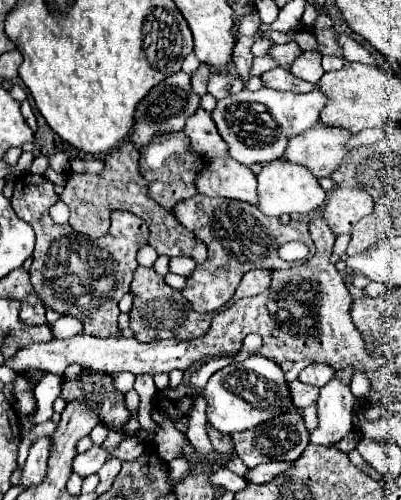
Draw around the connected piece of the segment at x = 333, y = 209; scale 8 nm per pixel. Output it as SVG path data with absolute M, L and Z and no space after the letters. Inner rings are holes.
M334 188L324 208L324 218L328 220L334 236L350 234L352 226L374 212L374 198L360 188Z

